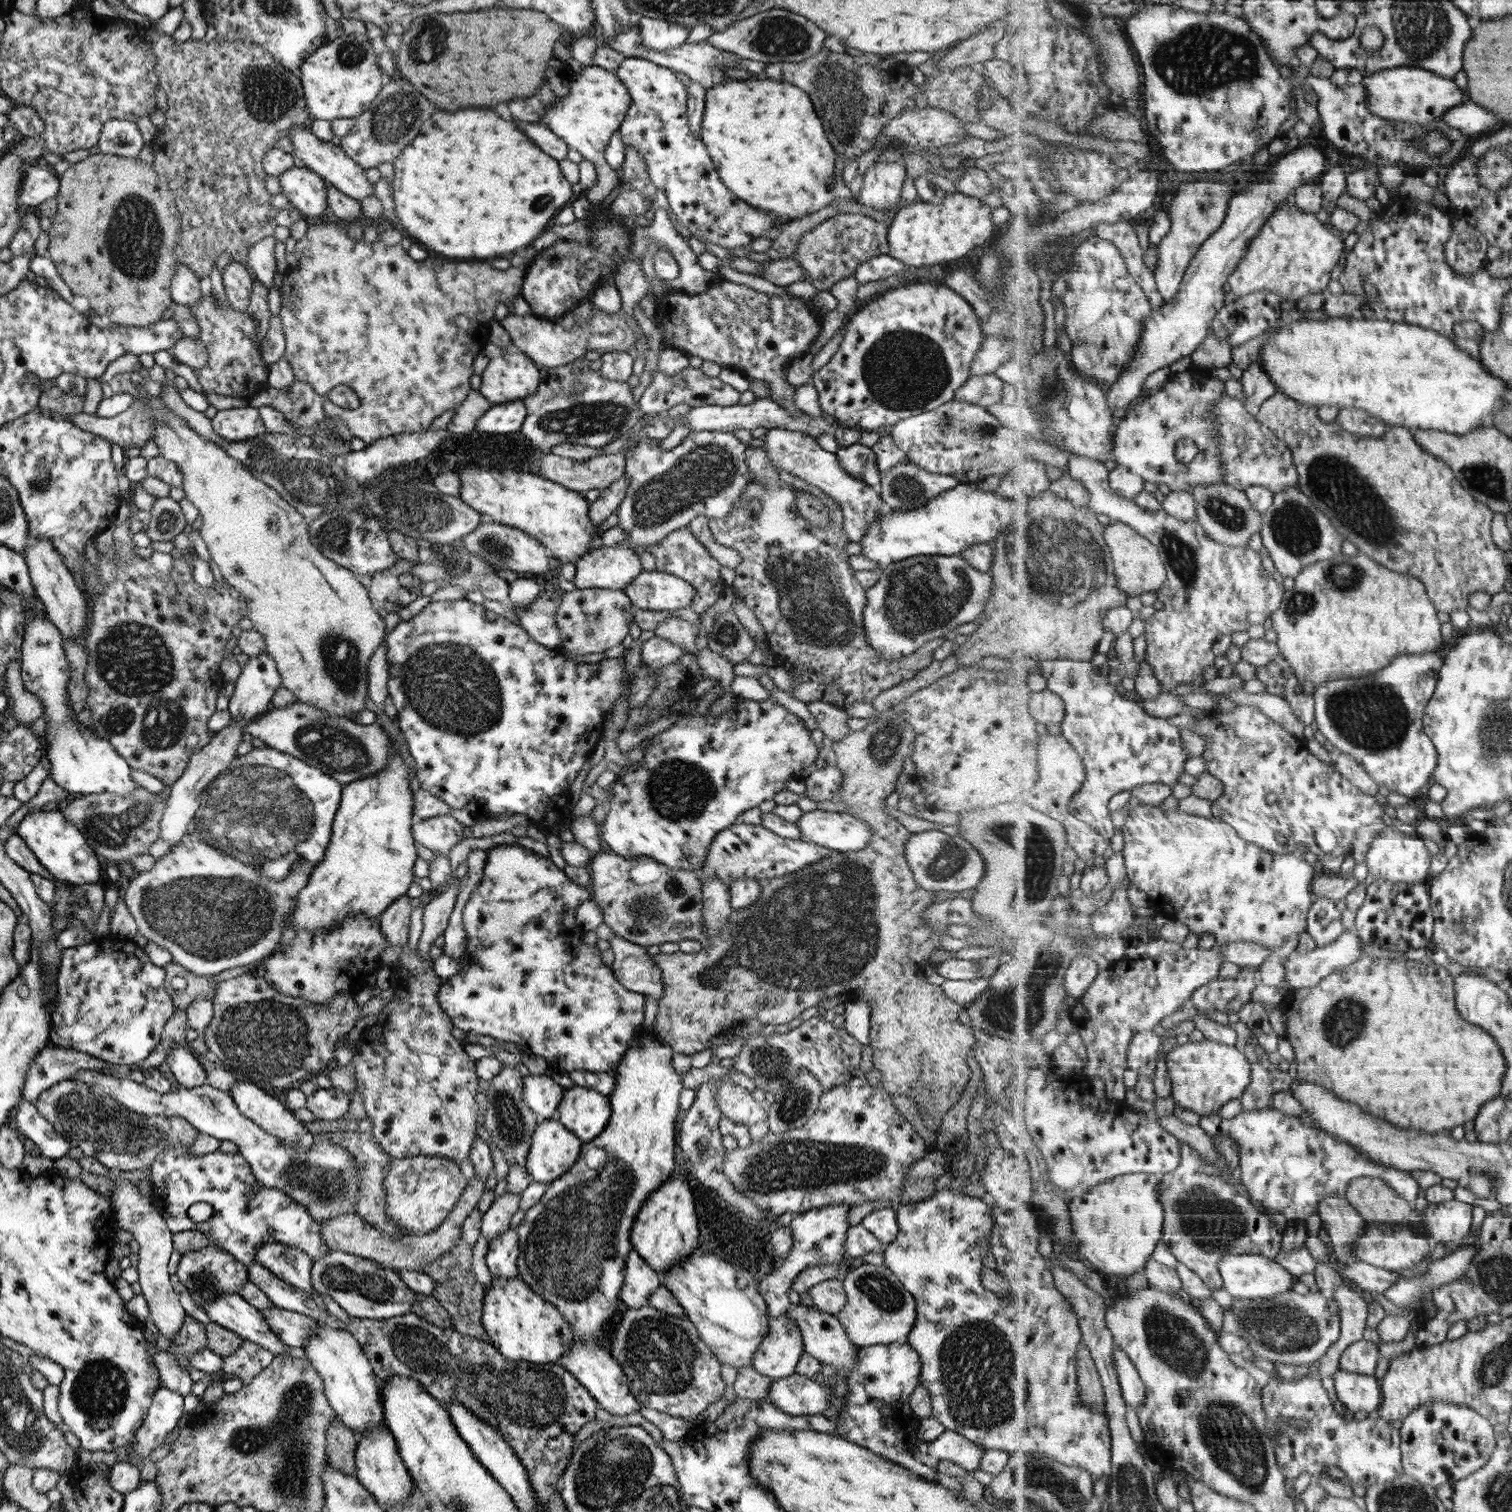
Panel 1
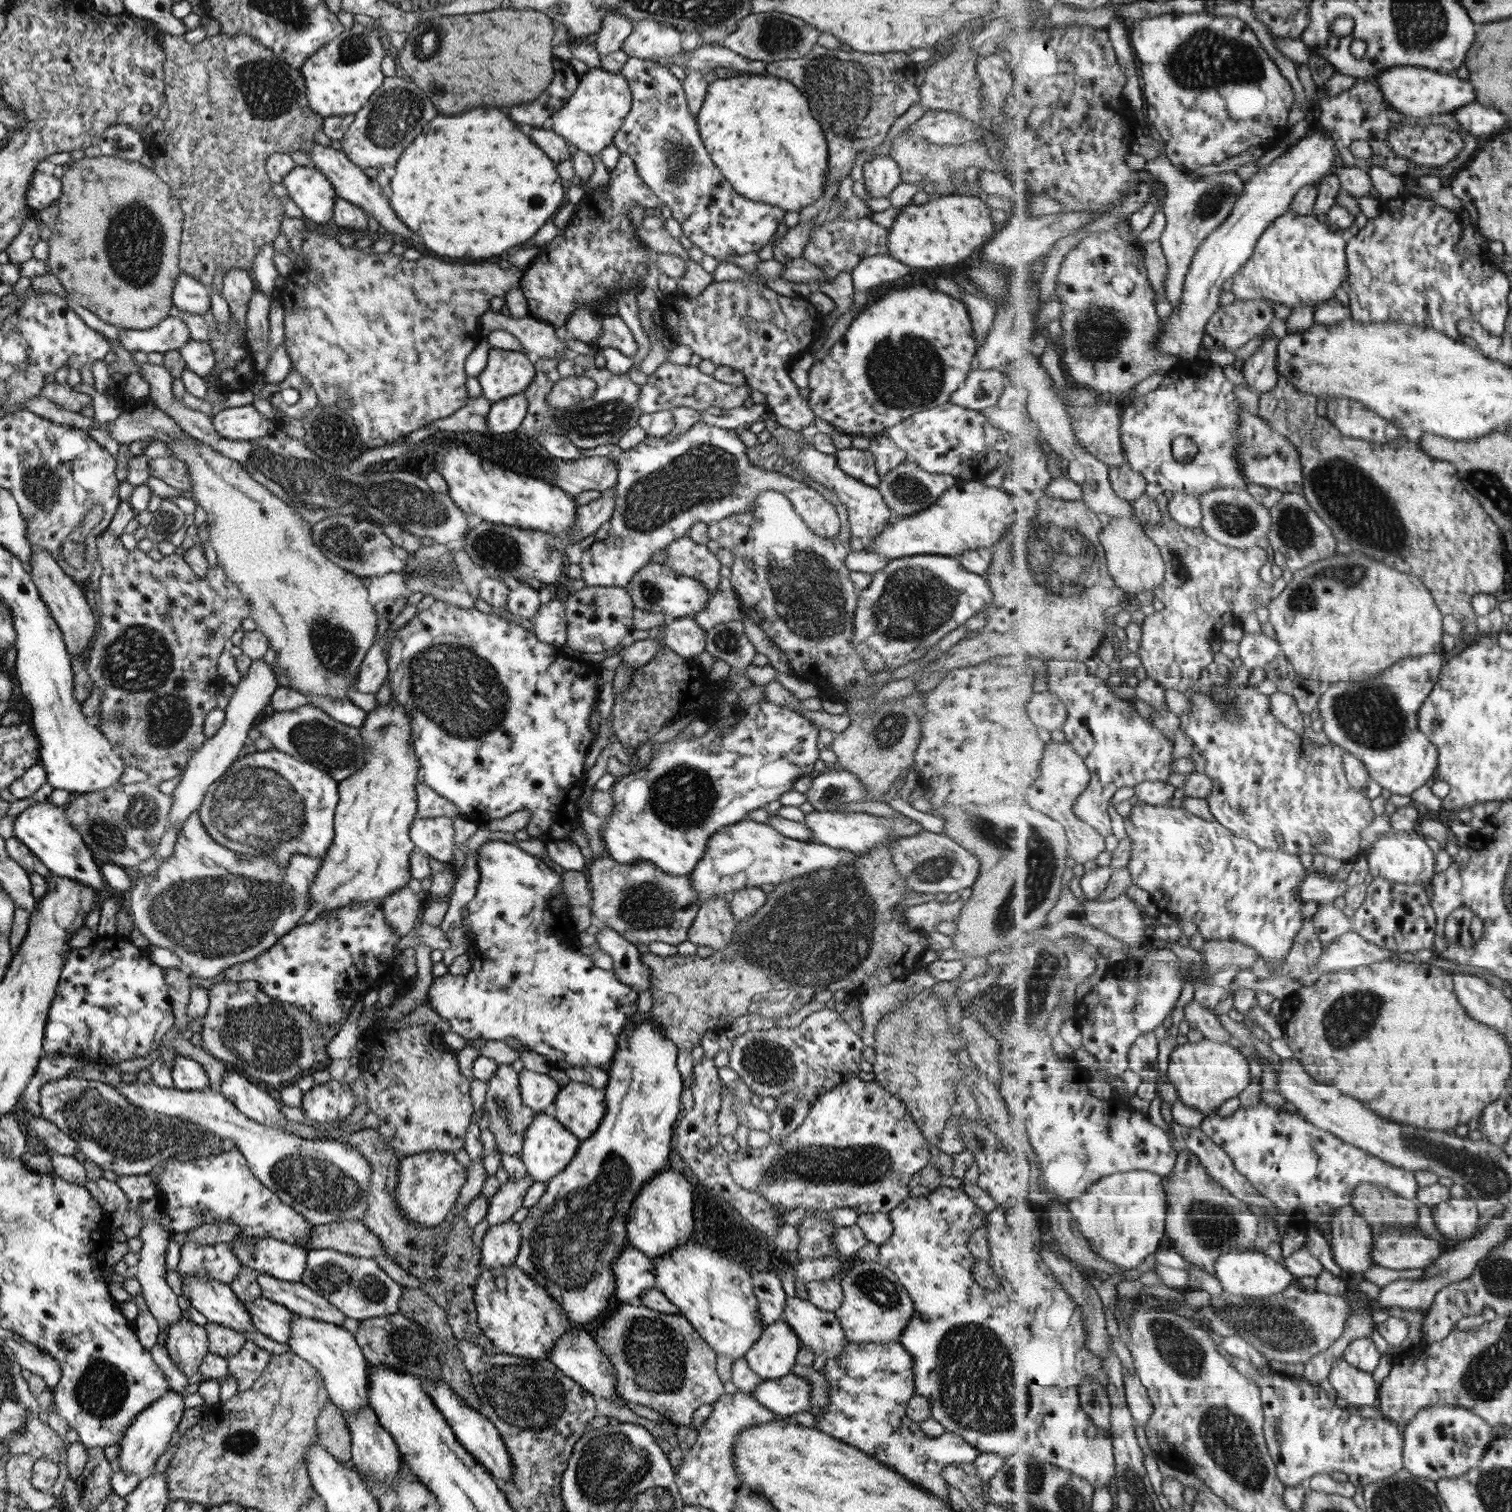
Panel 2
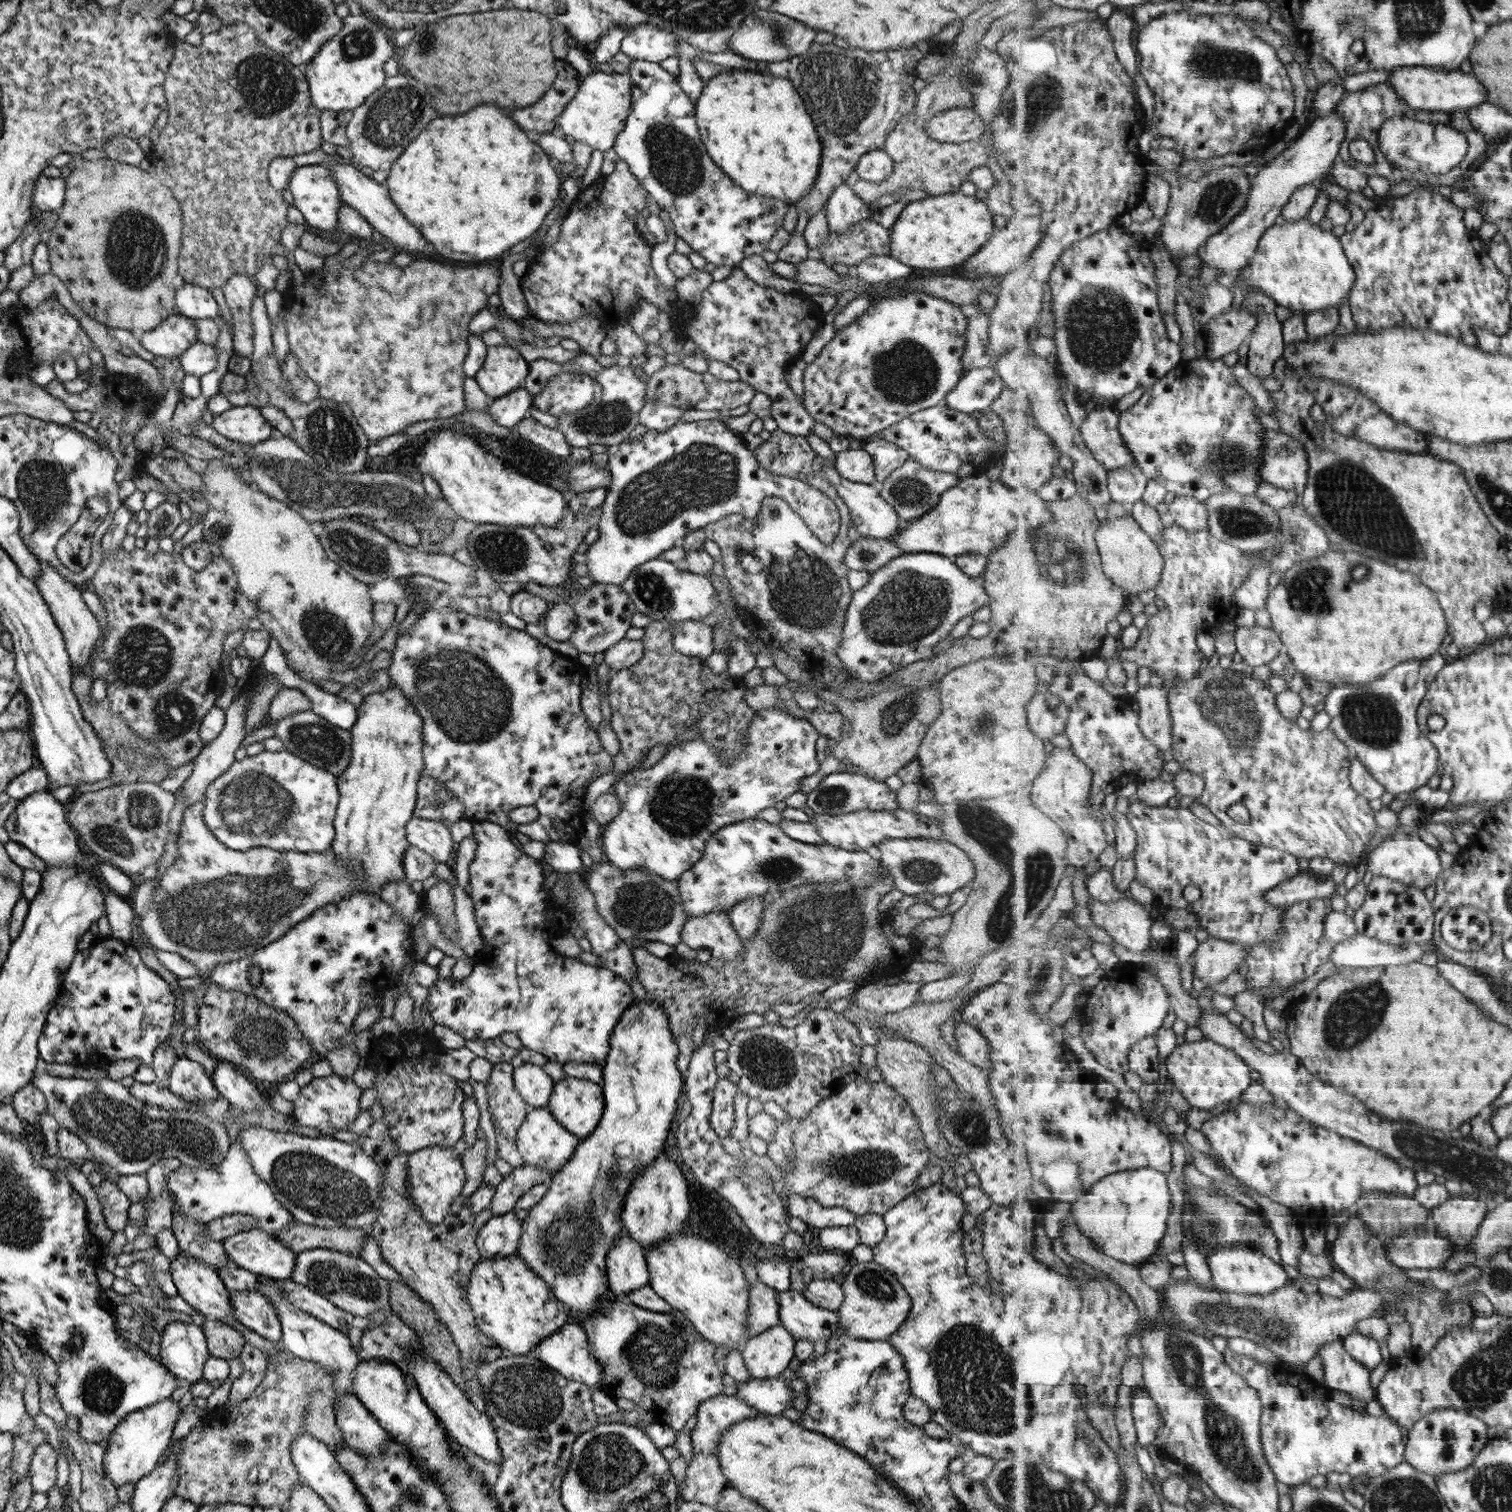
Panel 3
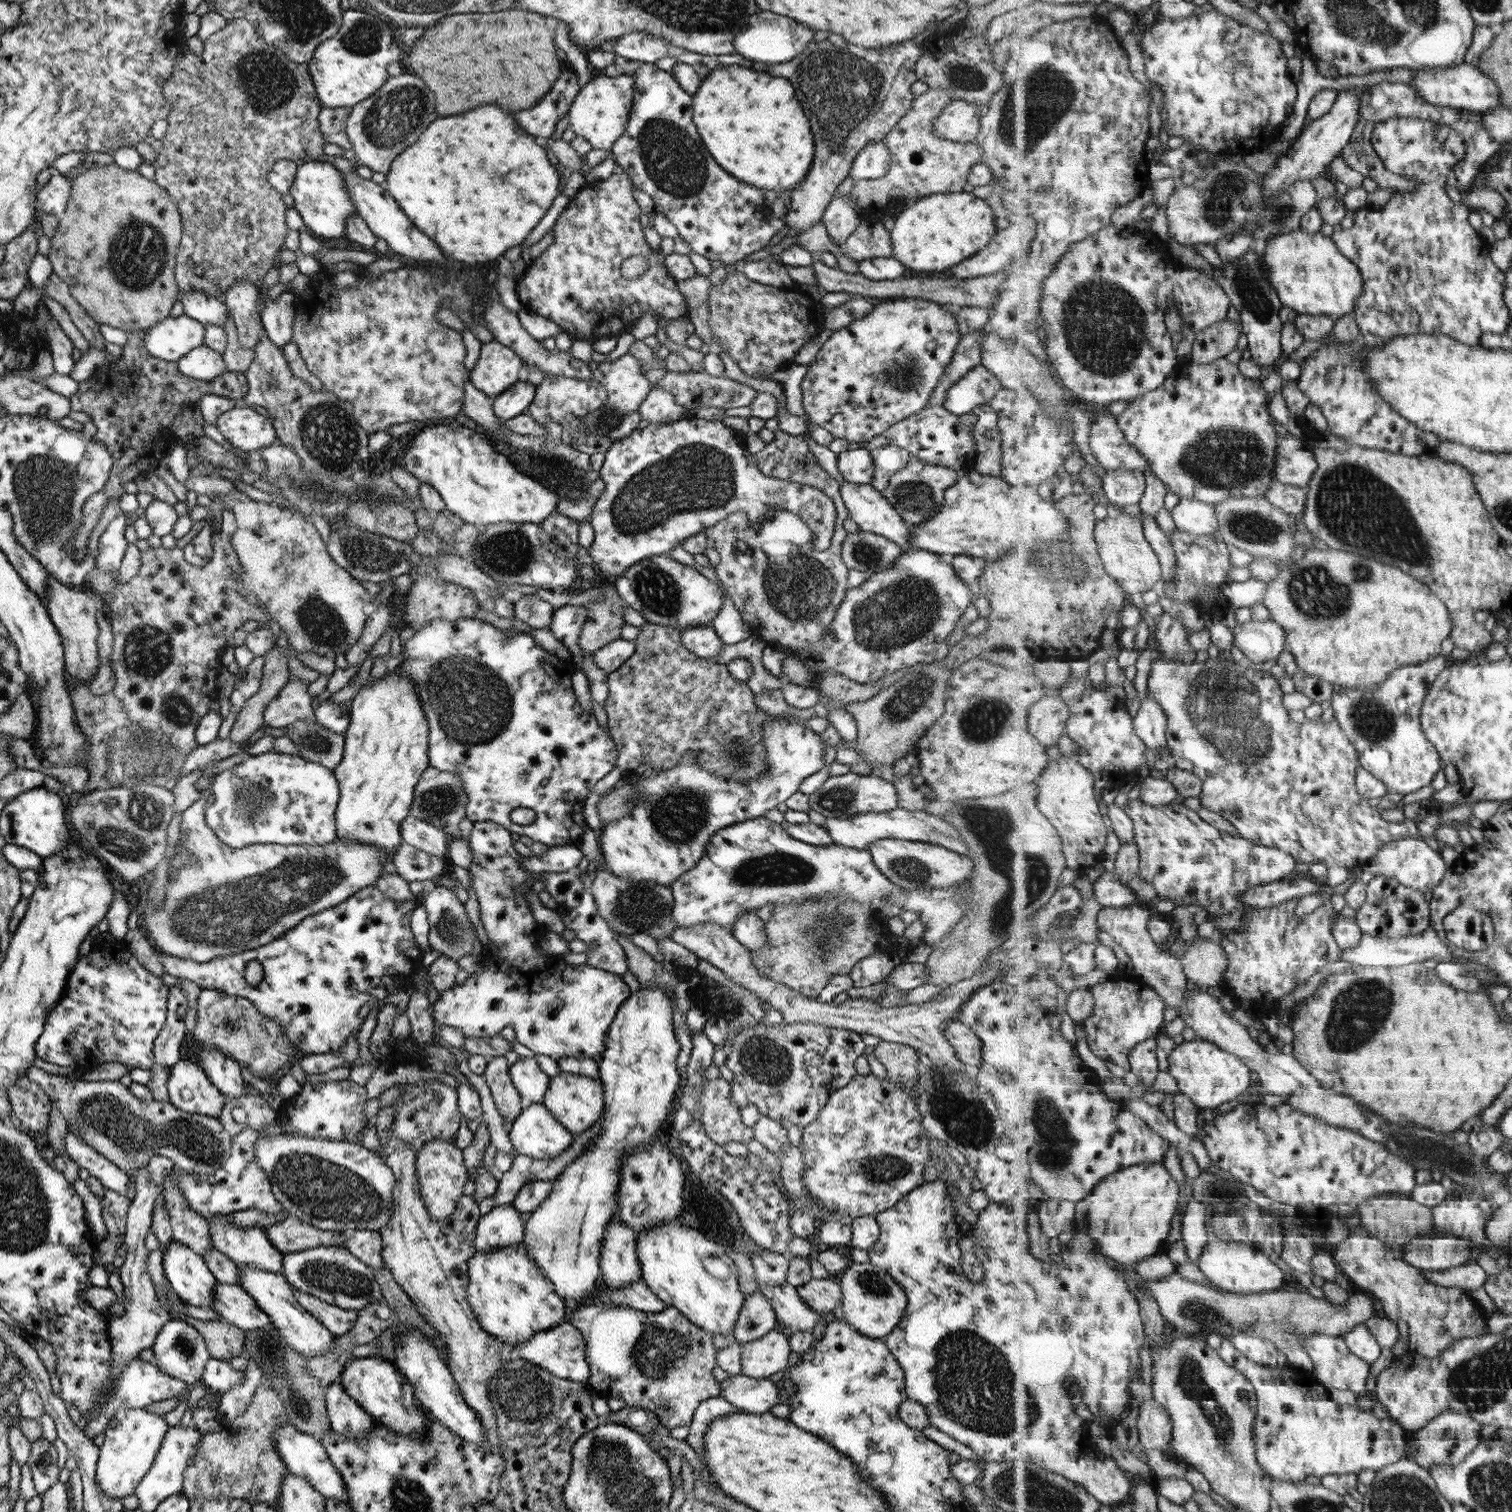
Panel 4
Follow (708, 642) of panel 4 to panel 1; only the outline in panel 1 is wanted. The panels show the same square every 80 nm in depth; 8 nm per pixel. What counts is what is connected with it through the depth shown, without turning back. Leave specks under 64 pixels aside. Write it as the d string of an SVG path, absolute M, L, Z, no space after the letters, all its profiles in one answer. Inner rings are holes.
M670 617L663 619L659 622L659 625L655 627L653 631L654 637L663 638L677 647L683 649L683 653L693 654L694 652L694 640L697 640L697 630L691 626L689 622L677 617Z

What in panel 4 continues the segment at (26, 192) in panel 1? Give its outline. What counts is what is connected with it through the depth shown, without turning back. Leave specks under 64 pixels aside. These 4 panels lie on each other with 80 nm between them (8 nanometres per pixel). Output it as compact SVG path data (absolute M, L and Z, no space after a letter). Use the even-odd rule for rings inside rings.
M53 171L51 178L35 194L37 208L44 213L60 216L69 199L69 179Z

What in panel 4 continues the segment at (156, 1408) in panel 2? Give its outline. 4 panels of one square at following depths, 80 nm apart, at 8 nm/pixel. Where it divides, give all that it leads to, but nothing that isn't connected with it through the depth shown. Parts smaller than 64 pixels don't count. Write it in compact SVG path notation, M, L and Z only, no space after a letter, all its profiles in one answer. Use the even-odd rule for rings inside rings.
M119 1407L113 1411L103 1432L103 1442L98 1448L95 1469L96 1485L108 1498L116 1498L121 1502L124 1496L134 1494L135 1487L151 1466L160 1440L169 1428L161 1415L147 1412L144 1408Z

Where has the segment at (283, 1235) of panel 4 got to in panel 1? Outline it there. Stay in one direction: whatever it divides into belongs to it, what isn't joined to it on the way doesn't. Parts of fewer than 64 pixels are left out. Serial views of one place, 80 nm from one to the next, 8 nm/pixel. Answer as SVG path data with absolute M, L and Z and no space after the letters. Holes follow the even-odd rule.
M477 1175L470 1178L463 1192L459 1195L453 1210L447 1214L445 1220L435 1231L428 1234L405 1234L391 1238L365 1223L356 1213L346 1213L321 1222L320 1237L328 1250L359 1255L361 1258L372 1260L387 1269L423 1272L429 1264L437 1262L439 1257L446 1256L447 1252L456 1244L456 1240L461 1237L462 1224L465 1222L465 1218L473 1212L484 1188L483 1179L480 1179Z

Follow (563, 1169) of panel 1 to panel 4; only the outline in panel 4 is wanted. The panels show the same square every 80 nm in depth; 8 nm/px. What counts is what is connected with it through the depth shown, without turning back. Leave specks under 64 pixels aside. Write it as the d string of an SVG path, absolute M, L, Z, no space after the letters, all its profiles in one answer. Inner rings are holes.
M524 1103L507 1131L513 1150L533 1160L551 1160L573 1142L571 1133L541 1103Z

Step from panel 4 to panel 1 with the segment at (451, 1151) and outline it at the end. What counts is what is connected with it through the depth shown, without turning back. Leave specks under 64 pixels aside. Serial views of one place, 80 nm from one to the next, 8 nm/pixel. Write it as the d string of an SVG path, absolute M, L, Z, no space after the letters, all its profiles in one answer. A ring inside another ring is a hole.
M413 1156L395 1159L384 1174L385 1218L404 1234L423 1235L435 1231L453 1210L465 1187L459 1165L445 1158Z

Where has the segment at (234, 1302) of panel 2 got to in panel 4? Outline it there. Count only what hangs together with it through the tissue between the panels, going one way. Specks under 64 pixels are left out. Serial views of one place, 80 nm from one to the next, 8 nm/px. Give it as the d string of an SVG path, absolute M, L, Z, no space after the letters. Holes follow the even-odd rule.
M172 1238L162 1250L161 1266L170 1288L185 1304L212 1310L212 1292L217 1280L201 1255Z

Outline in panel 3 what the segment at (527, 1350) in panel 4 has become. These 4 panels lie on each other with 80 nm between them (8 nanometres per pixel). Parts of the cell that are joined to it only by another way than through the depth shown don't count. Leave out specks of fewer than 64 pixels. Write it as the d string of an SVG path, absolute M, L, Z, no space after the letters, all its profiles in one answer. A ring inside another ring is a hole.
M574 1321L566 1322L559 1330L552 1335L542 1338L542 1341L534 1348L532 1356L541 1363L554 1368L561 1377L568 1381L574 1380L586 1384L591 1389L601 1389L603 1387L603 1369L597 1365L588 1347L588 1339L582 1328Z

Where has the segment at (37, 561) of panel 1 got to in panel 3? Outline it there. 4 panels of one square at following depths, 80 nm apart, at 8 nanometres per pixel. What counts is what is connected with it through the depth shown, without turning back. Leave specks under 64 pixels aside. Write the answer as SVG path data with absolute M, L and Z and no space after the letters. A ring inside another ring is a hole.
M39 562L40 572L34 580L39 595L48 607L53 621L61 632L64 648L69 656L69 663L73 670L87 673L89 660L96 642L100 640L100 627L89 608L85 605L81 593L74 584L67 582L52 566Z

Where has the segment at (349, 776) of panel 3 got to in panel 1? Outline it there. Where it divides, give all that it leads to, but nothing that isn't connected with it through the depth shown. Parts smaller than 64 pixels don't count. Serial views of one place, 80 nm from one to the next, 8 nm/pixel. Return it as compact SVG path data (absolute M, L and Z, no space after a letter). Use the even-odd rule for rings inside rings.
M391 736L387 737L387 741L390 755L384 769L342 785L327 848L323 858L313 867L305 887L295 895L293 909L283 922L285 929L314 933L338 927L345 917L356 914L377 918L391 902L405 895L409 888L414 877L413 863L417 857L415 842L410 833L410 826L414 821L413 797L409 789L409 771L399 755L399 744L397 740L391 740Z

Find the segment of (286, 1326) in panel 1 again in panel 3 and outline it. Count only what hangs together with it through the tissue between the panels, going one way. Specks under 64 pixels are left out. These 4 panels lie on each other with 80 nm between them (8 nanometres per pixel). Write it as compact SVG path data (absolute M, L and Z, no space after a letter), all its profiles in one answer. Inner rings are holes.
M256 1290L228 1291L228 1299L232 1318L237 1322L269 1341L280 1340L281 1327L278 1316L263 1295Z

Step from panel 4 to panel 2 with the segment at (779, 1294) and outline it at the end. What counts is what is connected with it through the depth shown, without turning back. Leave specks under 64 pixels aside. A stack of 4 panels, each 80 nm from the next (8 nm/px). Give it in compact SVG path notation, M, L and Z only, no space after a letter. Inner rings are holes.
M786 1295L785 1300L781 1319L789 1325L800 1344L815 1354L821 1352L826 1360L836 1359L847 1340L834 1313L819 1310L809 1301L795 1296Z

